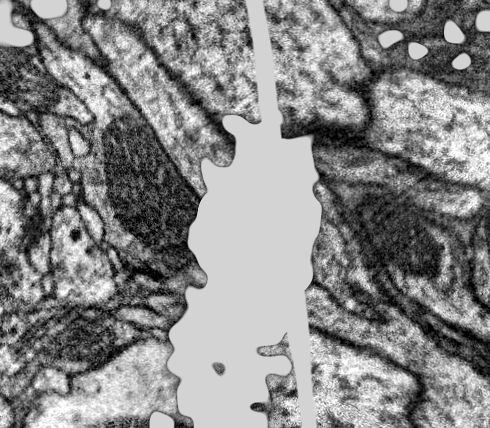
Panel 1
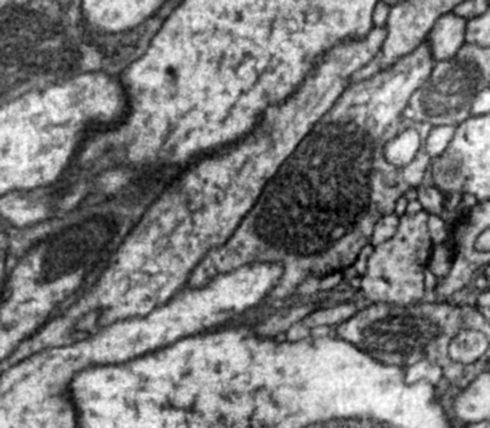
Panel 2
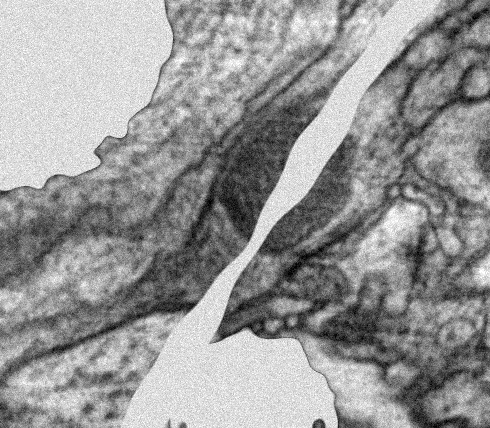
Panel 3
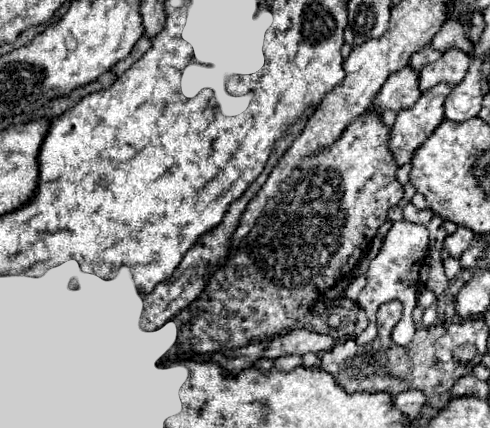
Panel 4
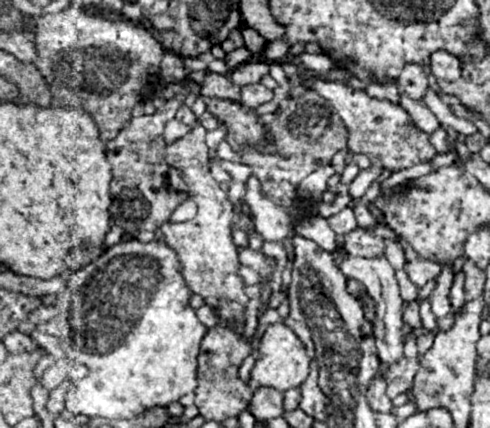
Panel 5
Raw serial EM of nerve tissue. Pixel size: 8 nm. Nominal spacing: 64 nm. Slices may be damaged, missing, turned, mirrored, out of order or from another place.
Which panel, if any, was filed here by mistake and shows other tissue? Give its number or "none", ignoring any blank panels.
5

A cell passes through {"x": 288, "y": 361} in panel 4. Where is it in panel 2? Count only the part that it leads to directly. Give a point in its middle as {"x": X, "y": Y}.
{"x": 299, "y": 331}

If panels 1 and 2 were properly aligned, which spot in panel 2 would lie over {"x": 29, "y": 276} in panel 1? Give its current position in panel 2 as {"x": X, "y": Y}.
{"x": 444, "y": 276}

